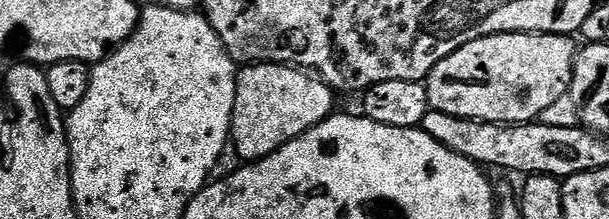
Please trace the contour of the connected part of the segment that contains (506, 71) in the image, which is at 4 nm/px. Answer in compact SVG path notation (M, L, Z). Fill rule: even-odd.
M504 32L467 42L467 46L455 50L429 71L424 86L429 92L430 109L492 124L515 125L536 121L547 106L568 93L573 77L573 59L579 51L573 42L567 36L543 36L540 32Z

